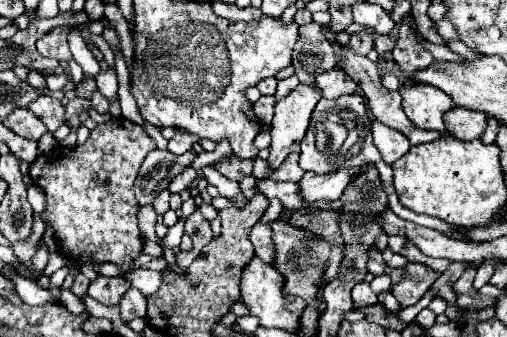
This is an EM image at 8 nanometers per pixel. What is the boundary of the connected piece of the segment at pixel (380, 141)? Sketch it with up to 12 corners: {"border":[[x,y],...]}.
{"border":[[372,122],[374,144],[388,166],[410,150],[402,132]]}

